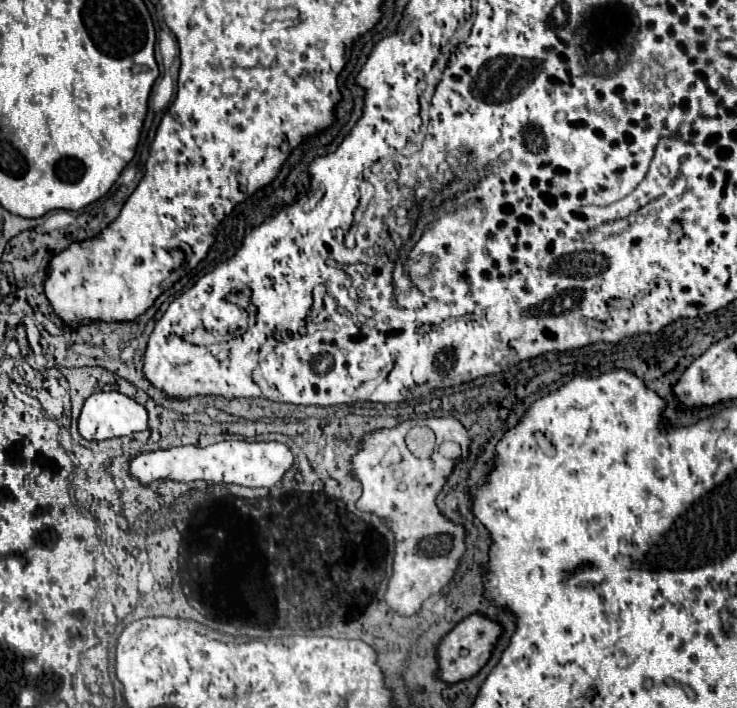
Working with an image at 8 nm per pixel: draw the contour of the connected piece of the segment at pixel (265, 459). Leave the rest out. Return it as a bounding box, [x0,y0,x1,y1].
[130,440,294,486]

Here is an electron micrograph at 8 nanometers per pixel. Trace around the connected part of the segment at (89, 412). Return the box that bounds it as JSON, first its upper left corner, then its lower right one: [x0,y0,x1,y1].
[78,390,148,440]

